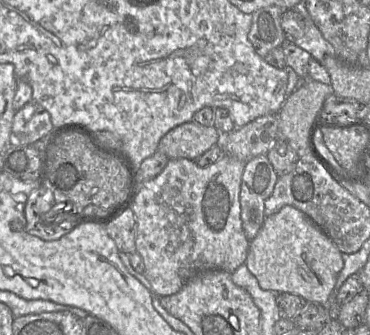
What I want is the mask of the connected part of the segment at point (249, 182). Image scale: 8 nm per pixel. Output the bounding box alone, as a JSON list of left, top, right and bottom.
[240,155,278,240]

